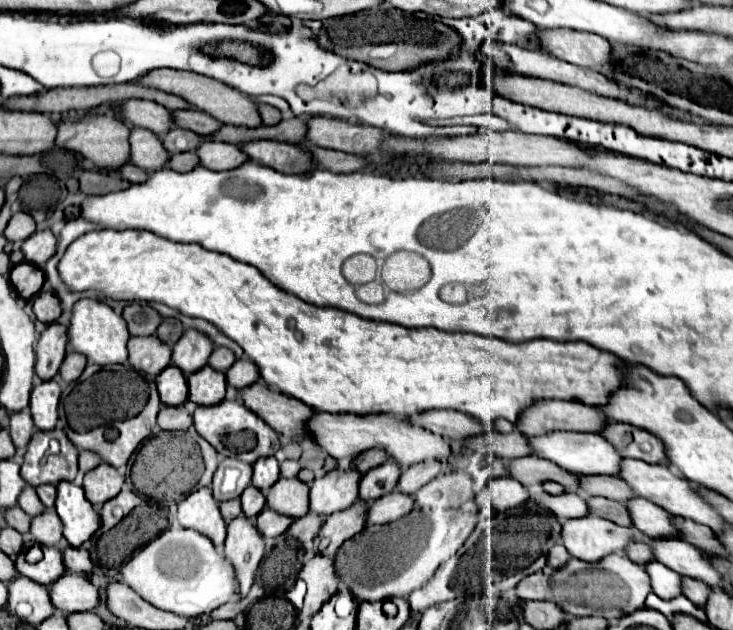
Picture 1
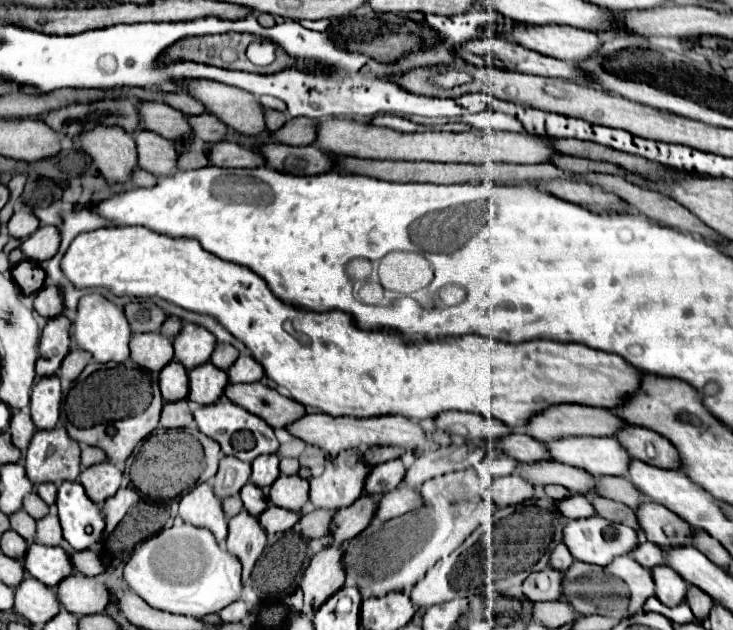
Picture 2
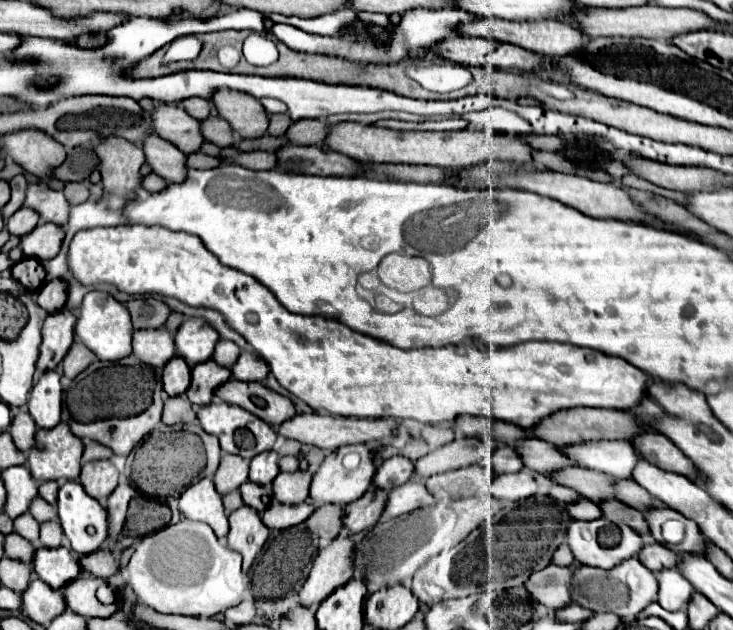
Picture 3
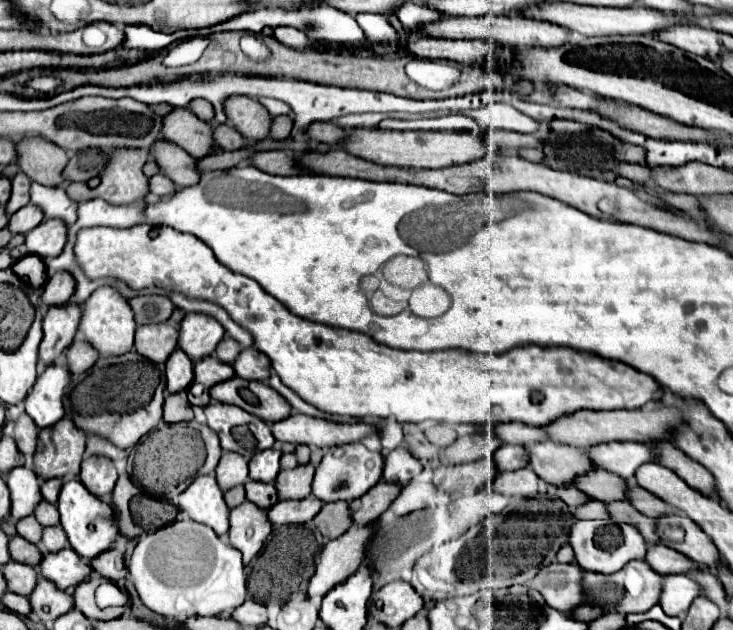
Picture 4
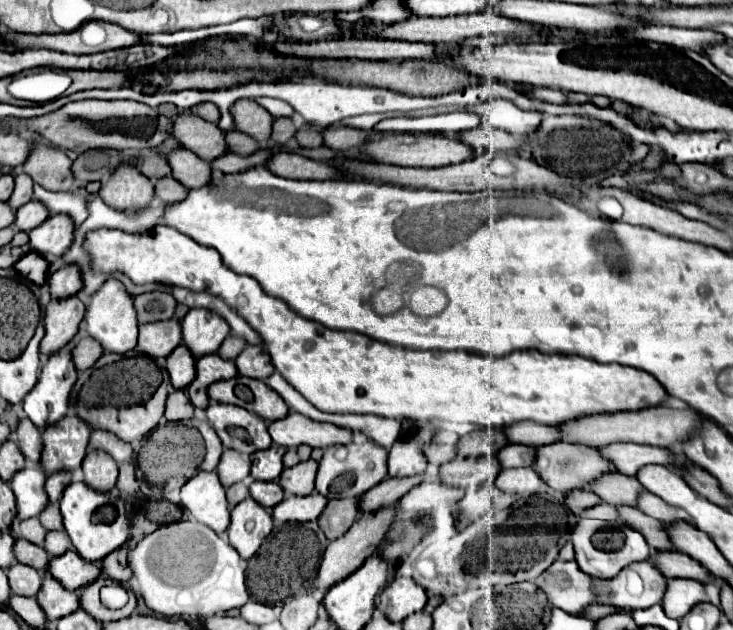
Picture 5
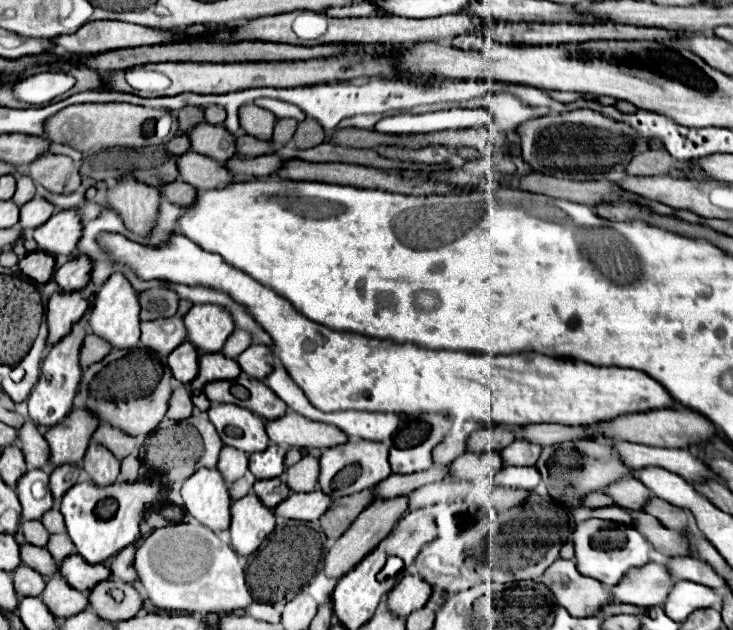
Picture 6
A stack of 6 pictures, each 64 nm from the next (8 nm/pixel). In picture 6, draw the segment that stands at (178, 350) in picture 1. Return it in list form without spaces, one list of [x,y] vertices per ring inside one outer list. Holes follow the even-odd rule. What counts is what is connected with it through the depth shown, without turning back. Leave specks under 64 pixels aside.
[[[198,304],[192,306],[190,312],[184,316],[186,324],[186,340],[194,344],[200,354],[220,352],[226,338],[234,330],[234,322],[230,314],[214,304]]]

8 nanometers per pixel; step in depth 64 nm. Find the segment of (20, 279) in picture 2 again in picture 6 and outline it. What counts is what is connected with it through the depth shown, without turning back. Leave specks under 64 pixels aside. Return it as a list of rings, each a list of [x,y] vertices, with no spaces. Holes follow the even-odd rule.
[[[30,252],[20,262],[18,268],[22,274],[32,278],[38,284],[44,284],[54,274],[54,258],[46,252]]]

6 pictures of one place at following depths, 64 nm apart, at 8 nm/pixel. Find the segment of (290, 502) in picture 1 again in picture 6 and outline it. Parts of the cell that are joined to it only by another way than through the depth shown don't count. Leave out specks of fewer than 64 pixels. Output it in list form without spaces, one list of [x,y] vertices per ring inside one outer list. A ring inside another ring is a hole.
[[[304,456],[298,464],[290,466],[282,480],[292,492],[312,492],[318,488],[318,458],[314,456]]]

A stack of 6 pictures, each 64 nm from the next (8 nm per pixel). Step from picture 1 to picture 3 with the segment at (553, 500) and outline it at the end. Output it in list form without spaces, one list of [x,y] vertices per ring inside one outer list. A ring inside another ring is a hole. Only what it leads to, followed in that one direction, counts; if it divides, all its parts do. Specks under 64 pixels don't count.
[[[580,498],[576,502],[570,502],[564,508],[566,508],[566,512],[574,520],[594,520],[594,518],[600,518],[602,516],[598,504],[594,504],[592,500],[586,500],[586,498]]]

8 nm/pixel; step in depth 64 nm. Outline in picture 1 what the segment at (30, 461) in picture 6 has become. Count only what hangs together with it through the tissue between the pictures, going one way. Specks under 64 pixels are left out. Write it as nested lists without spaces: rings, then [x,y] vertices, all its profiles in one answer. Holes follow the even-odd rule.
[[[22,410],[22,412],[14,412],[10,416],[10,436],[12,436],[12,442],[16,444],[16,448],[24,448],[28,444],[28,440],[32,438],[34,434],[34,422],[32,422],[32,416],[28,410]]]

